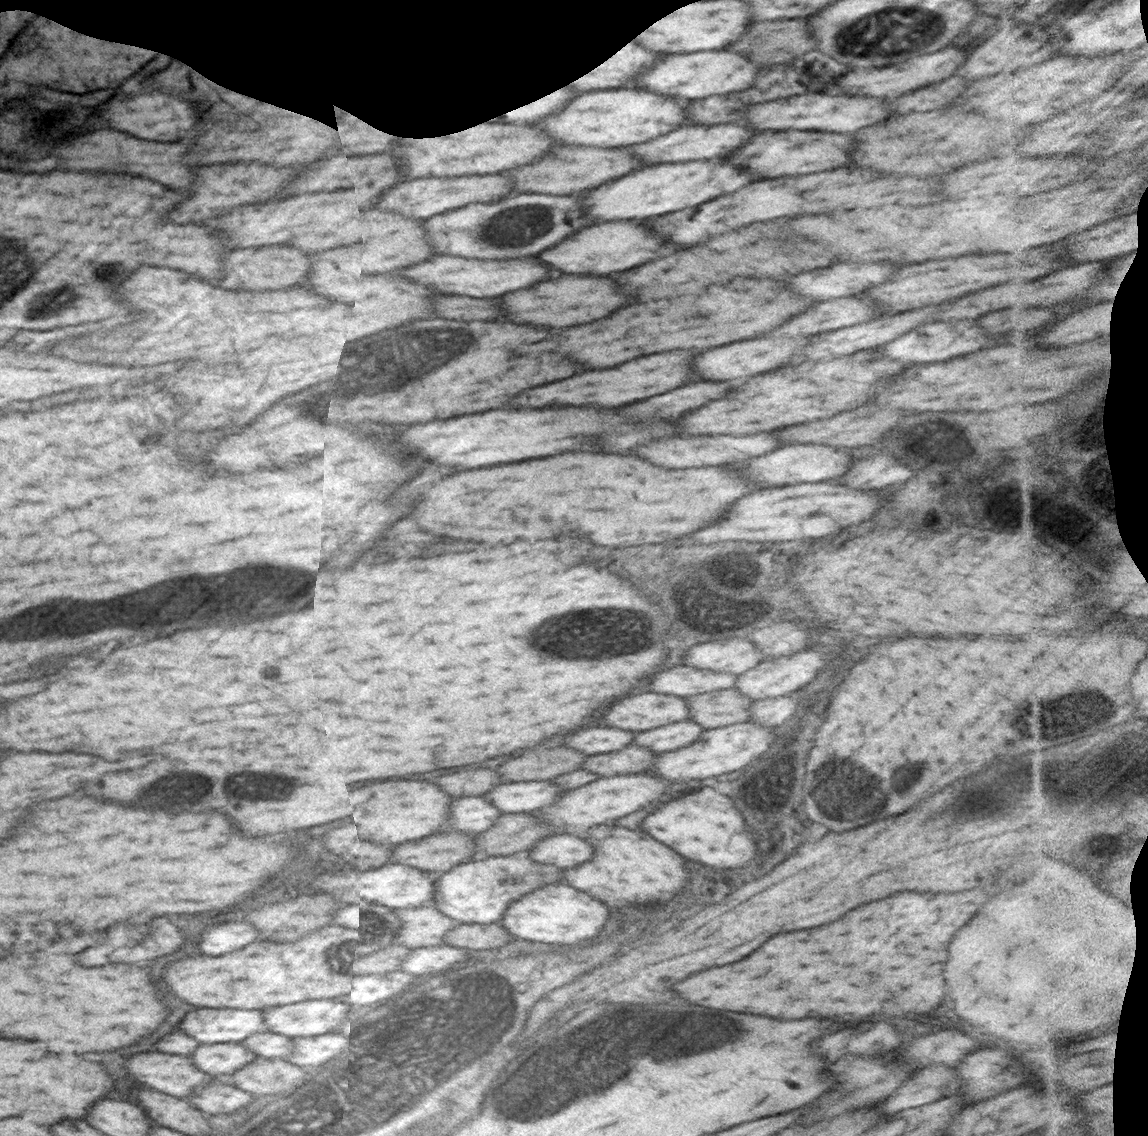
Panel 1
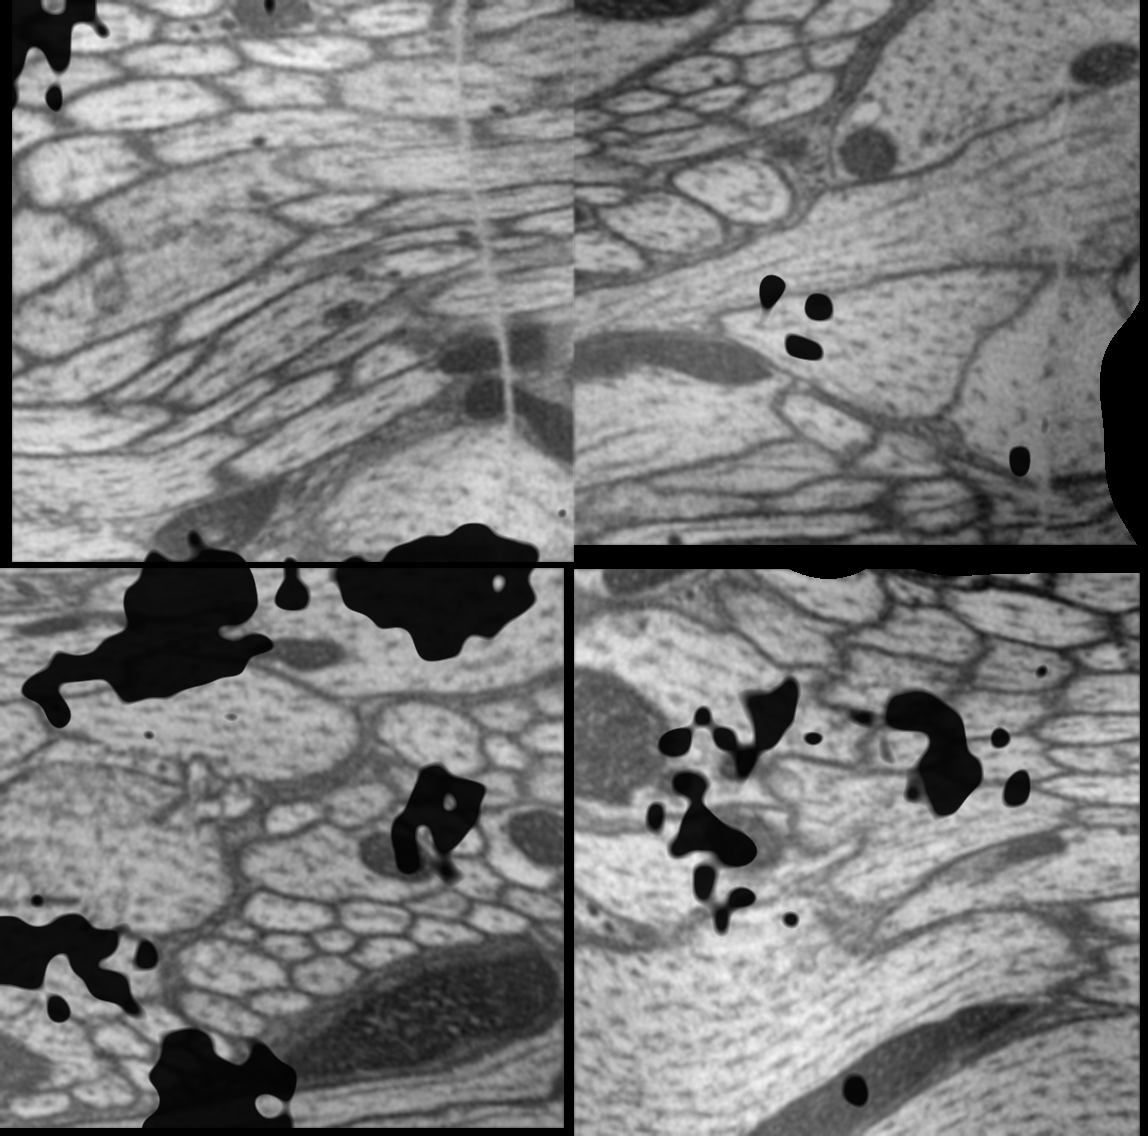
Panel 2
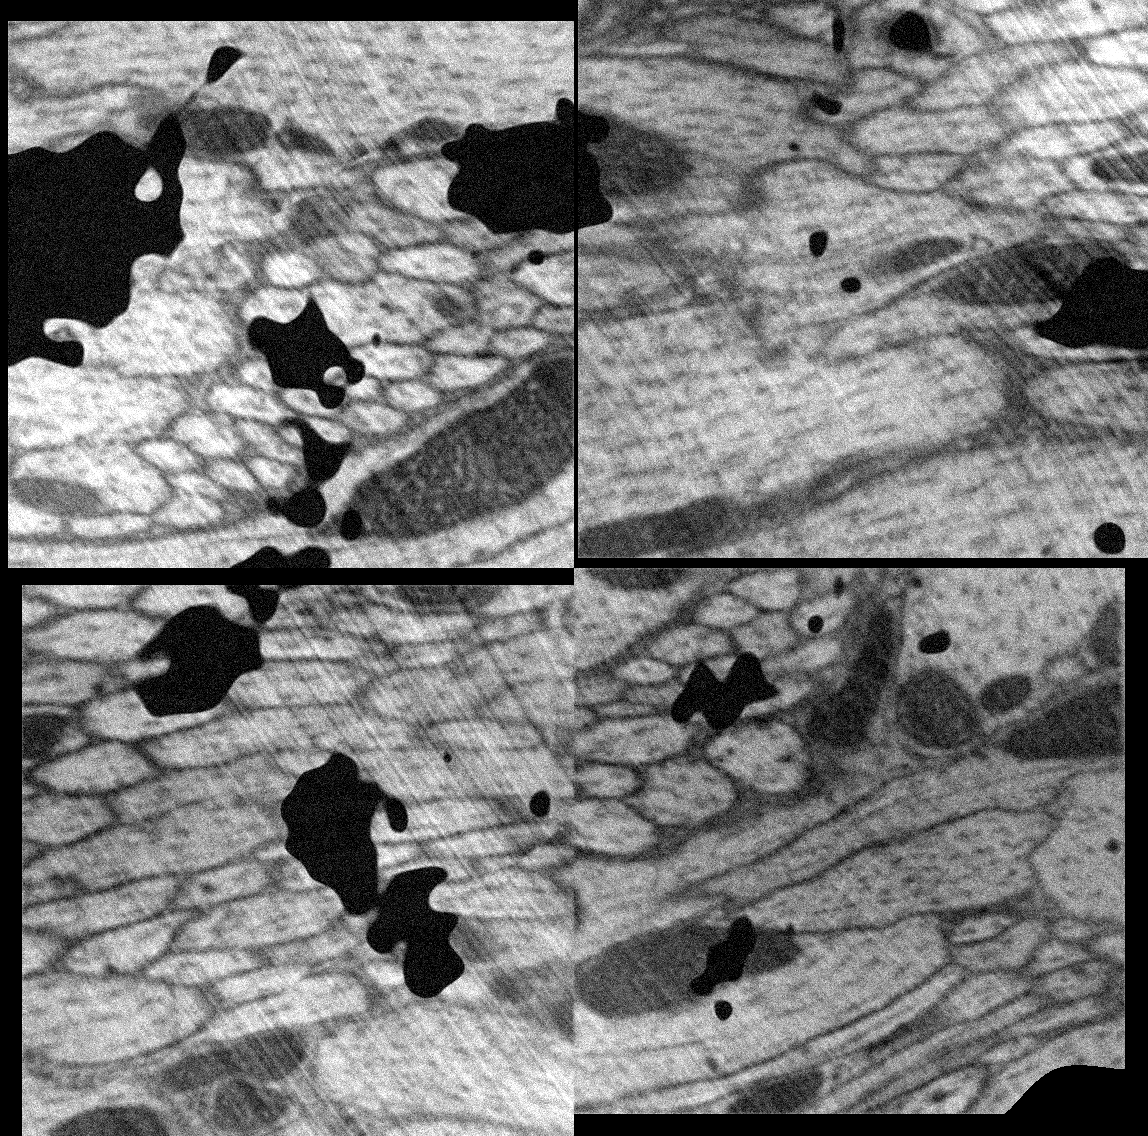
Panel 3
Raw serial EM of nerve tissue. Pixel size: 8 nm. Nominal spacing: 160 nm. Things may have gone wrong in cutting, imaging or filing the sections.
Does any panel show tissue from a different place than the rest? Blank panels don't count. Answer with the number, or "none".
none

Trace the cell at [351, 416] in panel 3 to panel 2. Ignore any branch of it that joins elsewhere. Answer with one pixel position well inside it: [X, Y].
[325, 975]

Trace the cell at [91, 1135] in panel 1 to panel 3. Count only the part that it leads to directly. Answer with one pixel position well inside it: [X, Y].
[166, 454]

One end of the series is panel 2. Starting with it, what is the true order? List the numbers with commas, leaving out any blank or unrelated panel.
2, 1, 3

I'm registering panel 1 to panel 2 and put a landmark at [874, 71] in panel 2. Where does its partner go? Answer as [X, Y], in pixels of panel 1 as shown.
[843, 719]

